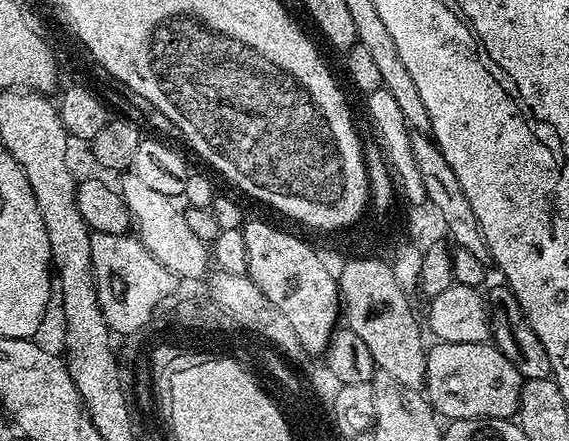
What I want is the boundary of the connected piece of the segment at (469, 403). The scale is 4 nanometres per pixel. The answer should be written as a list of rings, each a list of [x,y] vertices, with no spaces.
[[[435,341],[432,344],[427,347],[425,398],[436,416],[447,421],[511,419],[518,416],[519,398],[525,380],[517,373],[513,361],[509,361],[505,353],[496,349],[494,342],[441,343]]]

